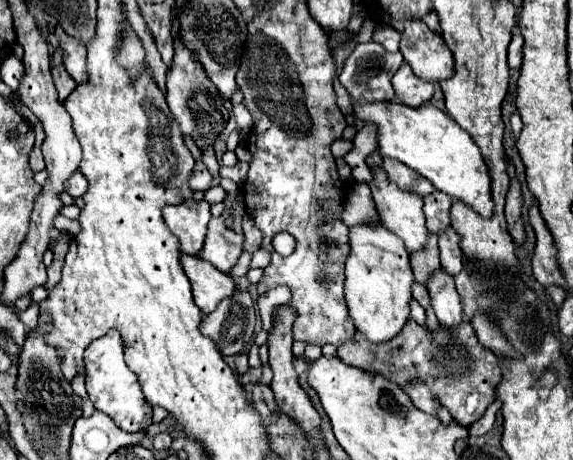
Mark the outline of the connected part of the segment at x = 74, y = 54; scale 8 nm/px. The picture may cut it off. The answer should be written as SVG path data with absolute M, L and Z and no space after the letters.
M61 27L55 29L55 35L61 41L63 67L67 69L67 73L75 79L75 83L87 81L87 77L89 77L89 71L87 71L87 49L83 45L79 45L75 39L69 39L69 35L63 33Z

